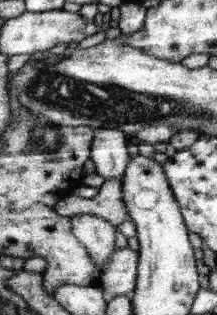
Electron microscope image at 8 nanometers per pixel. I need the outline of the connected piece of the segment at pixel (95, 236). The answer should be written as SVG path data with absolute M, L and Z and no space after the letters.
M91 214L71 216L72 232L90 251L93 262L100 270L100 276L106 271L110 256L117 250L117 232L115 226L102 217Z

